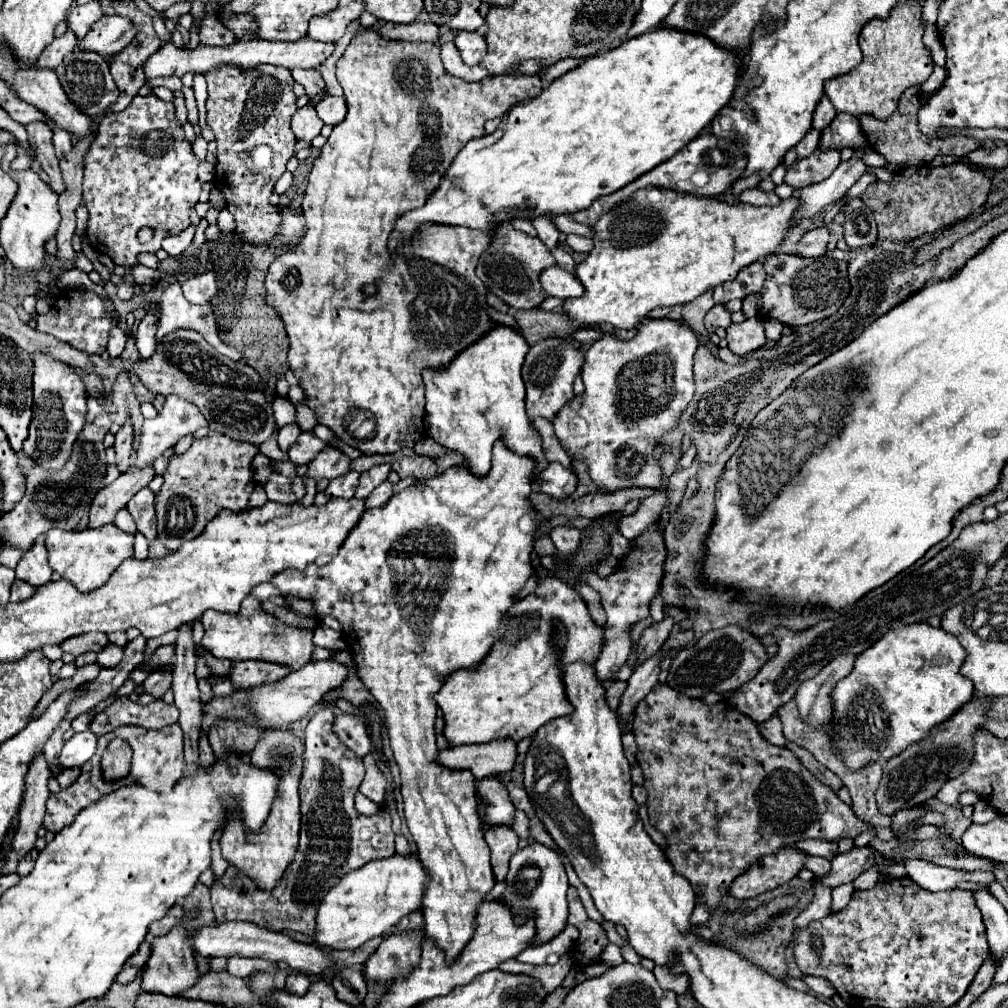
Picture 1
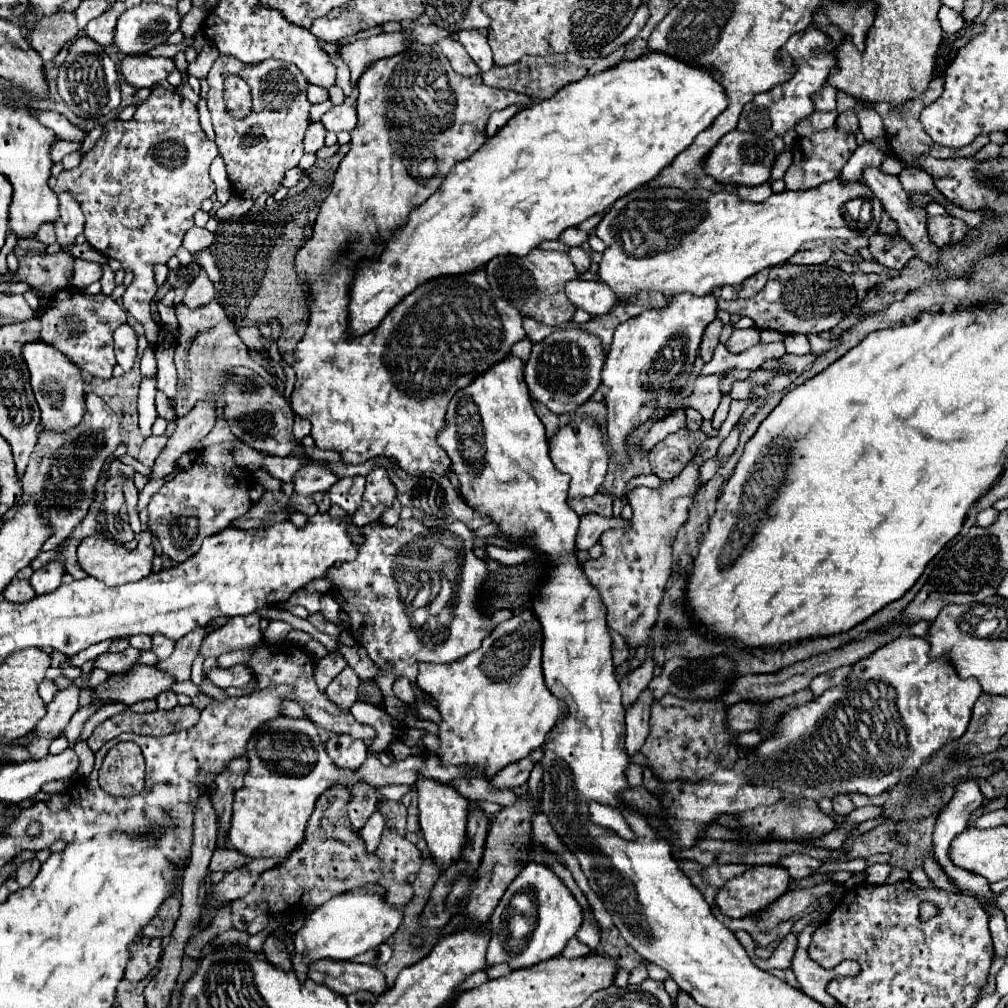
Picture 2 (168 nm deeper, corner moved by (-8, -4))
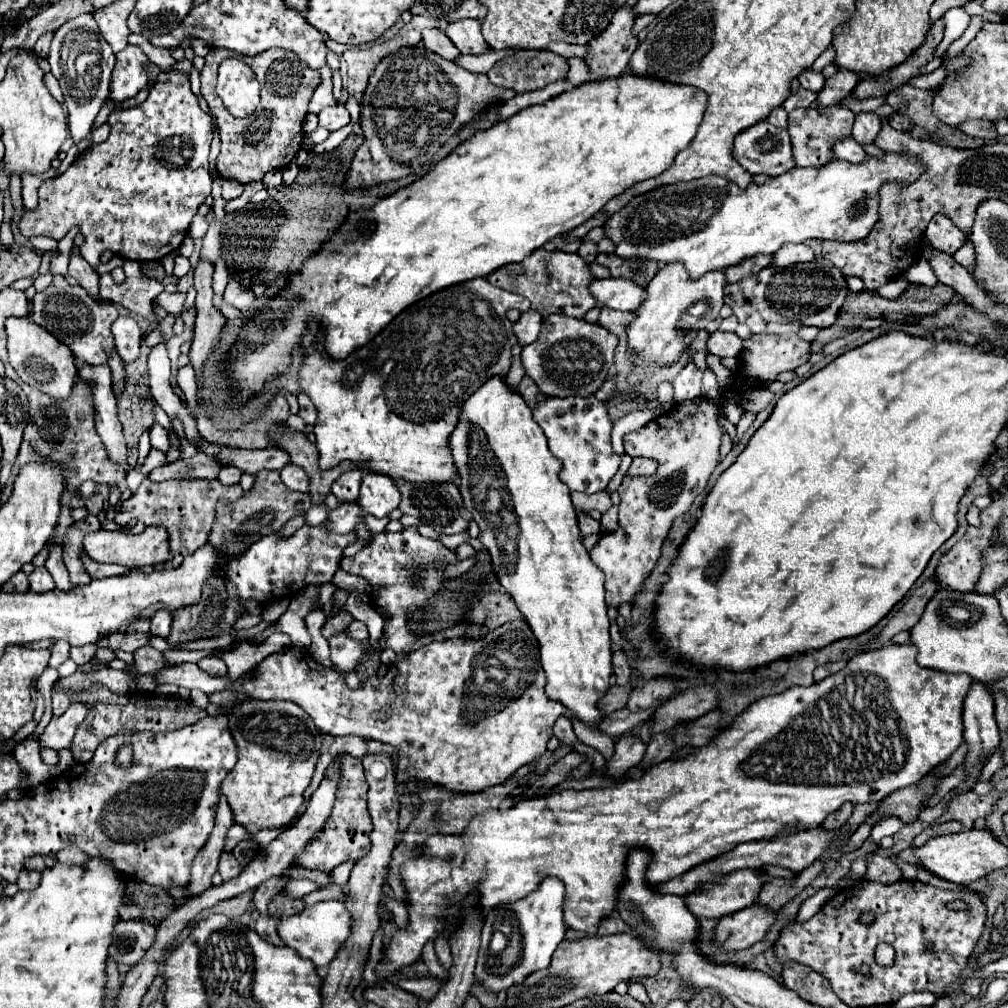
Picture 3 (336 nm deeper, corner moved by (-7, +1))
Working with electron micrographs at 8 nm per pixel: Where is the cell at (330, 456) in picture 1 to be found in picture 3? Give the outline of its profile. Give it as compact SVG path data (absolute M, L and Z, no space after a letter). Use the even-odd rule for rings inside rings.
M293 463L285 465L281 469L281 481L291 489L291 491L301 491L307 493L309 491L309 479L305 475L305 471Z

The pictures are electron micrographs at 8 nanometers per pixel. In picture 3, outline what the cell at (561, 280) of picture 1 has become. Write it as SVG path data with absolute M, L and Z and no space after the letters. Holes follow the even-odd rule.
M621 277L611 279L595 279L591 283L591 293L597 299L597 305L611 307L619 311L635 311L643 301L643 287L631 283Z

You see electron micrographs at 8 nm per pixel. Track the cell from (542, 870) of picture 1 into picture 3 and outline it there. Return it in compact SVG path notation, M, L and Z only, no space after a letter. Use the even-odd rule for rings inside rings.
M545 877L537 891L529 893L527 897L523 897L513 905L501 905L487 915L475 967L475 977L485 989L493 993L505 991L507 987L521 983L533 971L549 967L551 955L557 949L557 945L565 939L567 931L563 923L563 907L561 907L563 901L565 901L565 885L555 877ZM495 931L501 931L509 941L505 951L499 953L497 957L489 955L489 943Z

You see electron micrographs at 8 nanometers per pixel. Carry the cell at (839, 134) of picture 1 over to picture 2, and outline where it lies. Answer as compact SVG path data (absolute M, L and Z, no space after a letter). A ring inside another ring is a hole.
M842 112L842 114L838 114L836 128L838 130L846 130L848 134L856 134L858 132L858 116L854 112Z

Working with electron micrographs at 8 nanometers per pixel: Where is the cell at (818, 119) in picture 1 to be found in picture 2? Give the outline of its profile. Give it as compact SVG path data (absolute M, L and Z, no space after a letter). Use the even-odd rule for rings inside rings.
M826 84L824 90L814 96L816 108L818 108L820 112L834 112L834 110L836 110L836 94L838 94L838 90L832 88L830 84Z

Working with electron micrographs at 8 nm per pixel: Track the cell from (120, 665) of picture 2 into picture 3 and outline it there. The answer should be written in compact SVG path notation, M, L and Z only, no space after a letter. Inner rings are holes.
M151 645L139 647L135 651L135 675L155 675L163 667L171 667L173 663L167 663L163 659L163 653L153 649Z

